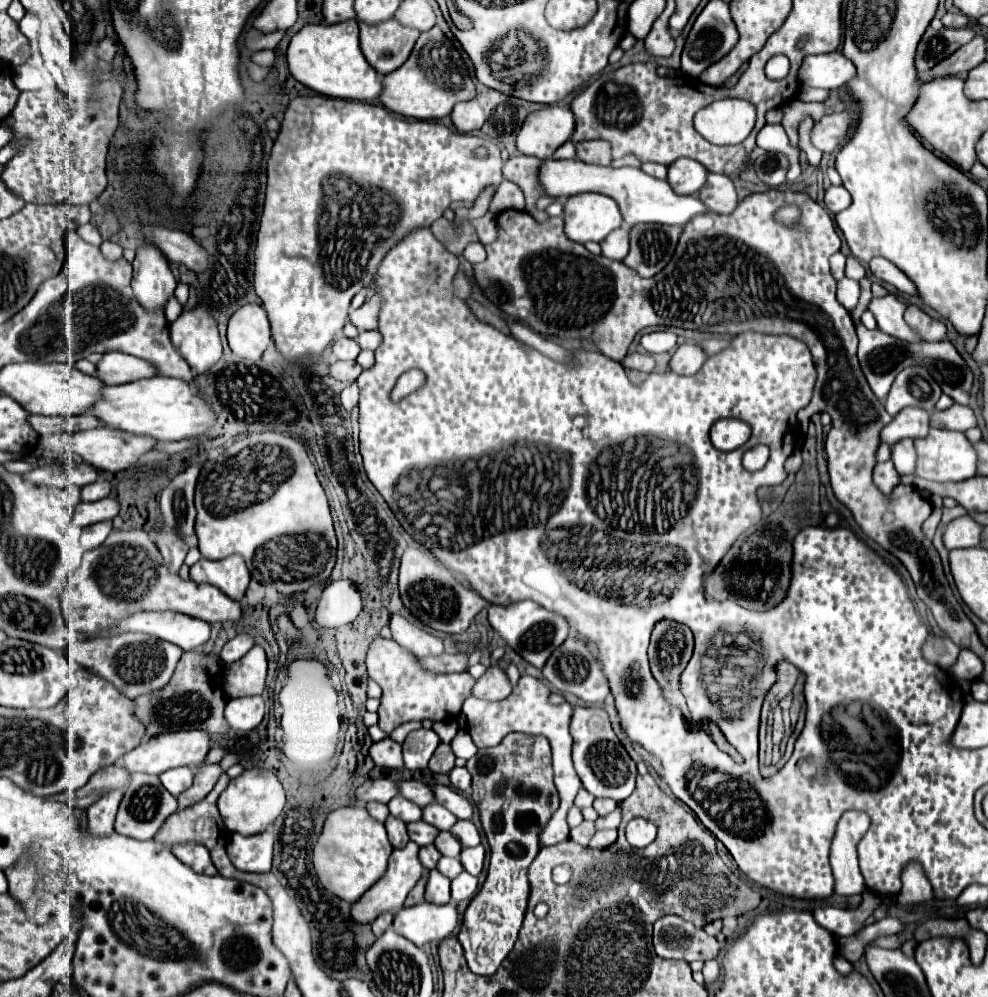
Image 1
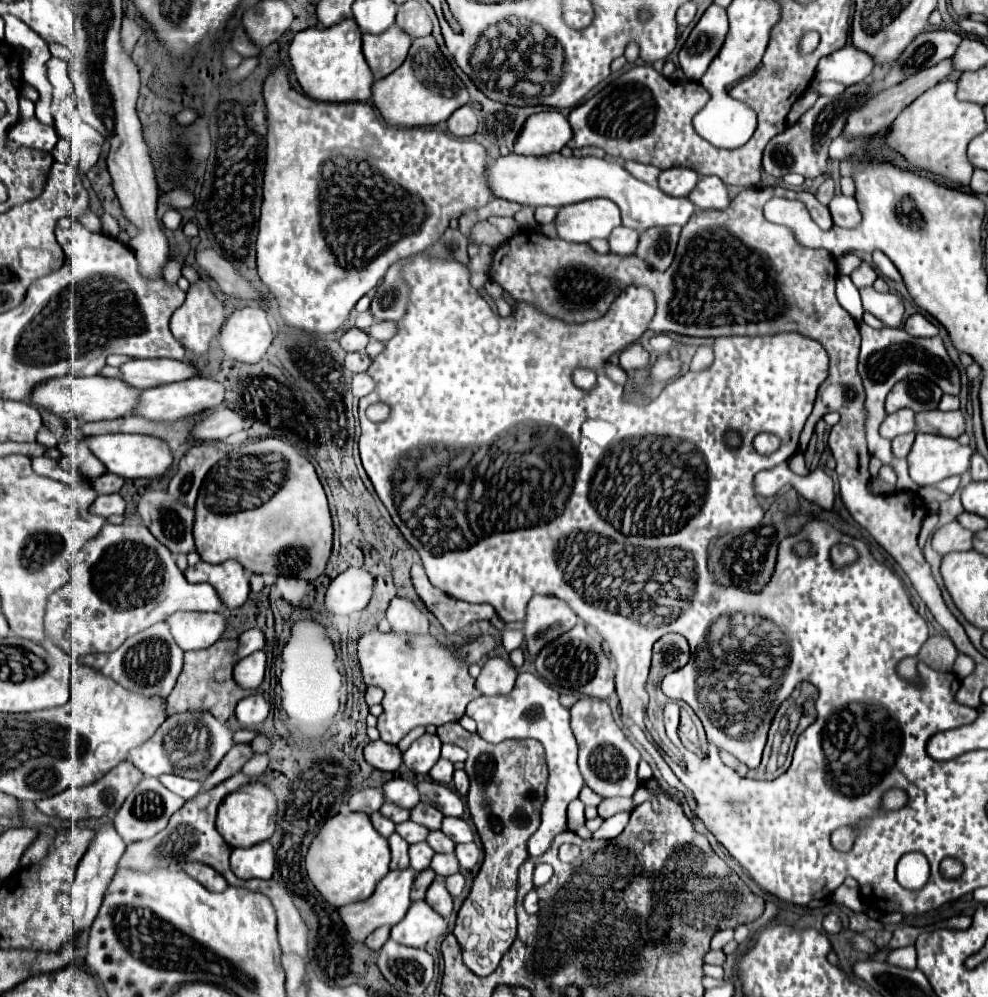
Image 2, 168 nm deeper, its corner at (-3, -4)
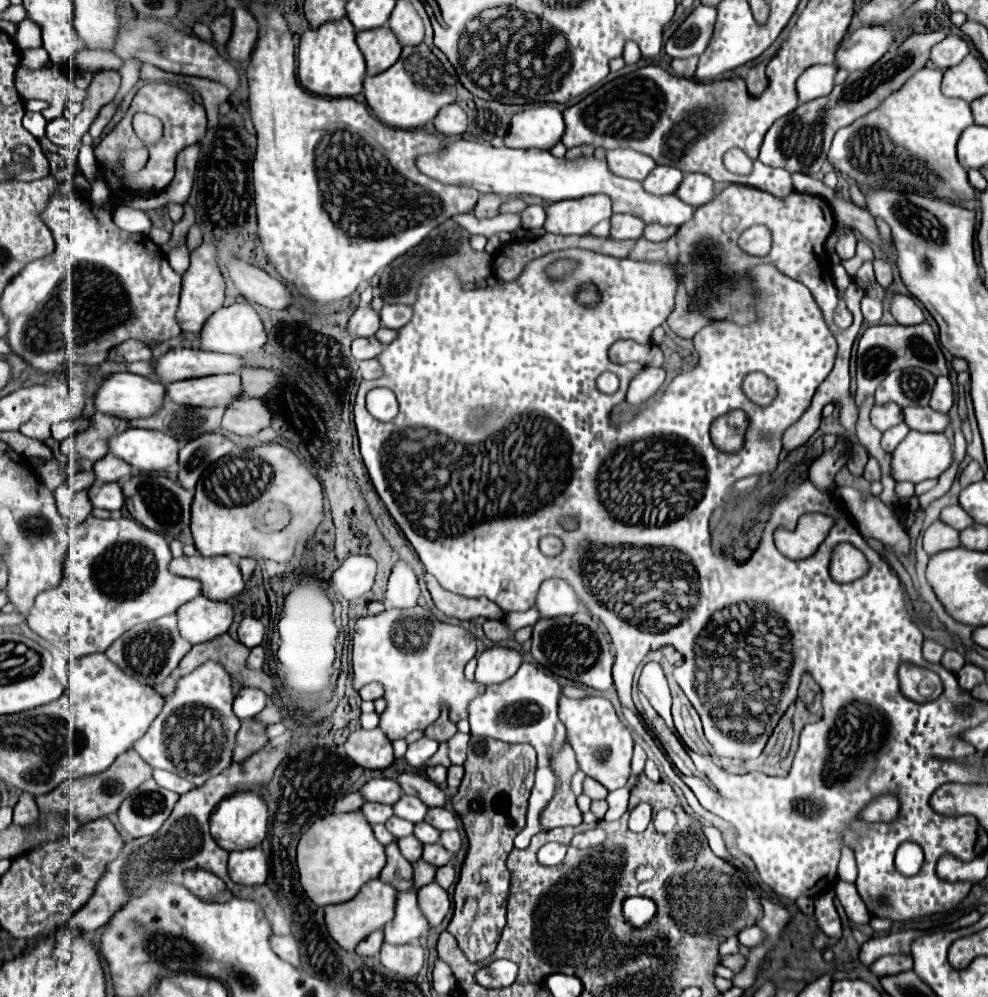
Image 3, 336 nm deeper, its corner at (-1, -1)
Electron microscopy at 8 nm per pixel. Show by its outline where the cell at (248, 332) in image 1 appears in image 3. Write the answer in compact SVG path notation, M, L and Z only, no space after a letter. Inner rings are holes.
M231 304L221 310L217 310L203 326L201 330L201 350L211 350L211 352L225 352L225 354L237 354L245 356L249 352L257 352L265 346L267 342L267 332L263 326L263 320L259 318L257 310L247 304Z

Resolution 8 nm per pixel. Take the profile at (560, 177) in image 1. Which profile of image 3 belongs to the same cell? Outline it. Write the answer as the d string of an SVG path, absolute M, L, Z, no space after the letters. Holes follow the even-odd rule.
M453 140L445 144L445 150L439 156L421 156L417 160L419 170L445 184L463 184L471 186L481 194L531 194L547 202L559 202L569 198L581 198L589 194L607 194L613 200L613 212L633 214L645 224L673 224L681 226L693 216L693 208L681 202L675 194L653 196L645 192L643 184L637 180L615 176L605 160L595 156L589 158L555 158L545 150L513 150L513 148L493 148L491 144L471 142L471 140Z

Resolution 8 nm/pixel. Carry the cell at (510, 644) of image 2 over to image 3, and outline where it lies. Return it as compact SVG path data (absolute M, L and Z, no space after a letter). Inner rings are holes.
M529 608L527 612L511 612L511 614L505 614L503 622L509 626L511 632L517 632L519 628L525 628L525 626L535 626L535 622L539 620L539 612L535 608Z

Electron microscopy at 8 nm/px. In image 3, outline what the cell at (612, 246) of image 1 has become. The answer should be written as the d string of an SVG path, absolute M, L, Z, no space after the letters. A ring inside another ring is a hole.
M613 214L611 216L611 238L615 240L639 240L643 236L645 222L631 214Z

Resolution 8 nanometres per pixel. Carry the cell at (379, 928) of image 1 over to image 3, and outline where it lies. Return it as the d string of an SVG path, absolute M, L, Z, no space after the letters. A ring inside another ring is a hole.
M377 930L377 932L369 934L363 942L359 942L355 952L359 956L377 956L381 950L381 944L383 944L383 930Z

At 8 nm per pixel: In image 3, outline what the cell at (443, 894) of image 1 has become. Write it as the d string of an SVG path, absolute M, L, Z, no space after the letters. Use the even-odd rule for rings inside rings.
M431 882L429 886L423 886L421 890L417 890L417 896L419 896L419 908L423 916L429 920L431 926L439 926L451 906L447 892L435 882Z

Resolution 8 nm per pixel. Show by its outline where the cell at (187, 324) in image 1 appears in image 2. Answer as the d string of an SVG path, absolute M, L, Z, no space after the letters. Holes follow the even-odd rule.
M199 279L197 283L191 283L189 291L187 291L187 299L185 303L173 313L171 317L171 333L175 335L175 339L181 341L181 345L189 351L193 351L195 355L203 355L209 351L211 343L217 339L221 325L225 323L225 311L223 311L223 301L219 301L209 283Z

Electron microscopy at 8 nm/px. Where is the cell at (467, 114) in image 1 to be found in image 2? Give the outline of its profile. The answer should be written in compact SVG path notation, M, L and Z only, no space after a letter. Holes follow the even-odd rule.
M469 105L459 107L449 119L447 129L455 137L471 137L477 131L477 117Z

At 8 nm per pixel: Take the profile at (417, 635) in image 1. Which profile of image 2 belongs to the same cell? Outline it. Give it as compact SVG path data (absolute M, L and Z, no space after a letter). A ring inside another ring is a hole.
M393 597L387 609L387 619L391 623L391 629L395 631L409 631L409 633L427 633L429 623L427 615L417 603L405 599L405 597Z

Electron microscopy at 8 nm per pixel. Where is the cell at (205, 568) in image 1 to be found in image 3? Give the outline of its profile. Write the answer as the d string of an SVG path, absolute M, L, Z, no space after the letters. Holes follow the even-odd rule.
M181 556L171 560L169 570L177 576L199 580L203 596L209 600L223 602L237 596L245 588L241 570L229 556Z

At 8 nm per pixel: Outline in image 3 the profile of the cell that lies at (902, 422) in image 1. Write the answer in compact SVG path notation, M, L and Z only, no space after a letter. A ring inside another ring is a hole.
M885 404L885 406L873 406L871 410L871 424L885 432L891 426L897 426L903 422L903 410L897 404Z

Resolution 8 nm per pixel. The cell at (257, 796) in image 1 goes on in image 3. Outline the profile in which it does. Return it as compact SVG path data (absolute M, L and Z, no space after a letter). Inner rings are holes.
M241 792L225 798L221 804L211 814L211 836L219 842L221 848L227 852L231 850L245 850L253 848L263 842L267 836L267 820L269 820L269 810L265 800L257 792Z

